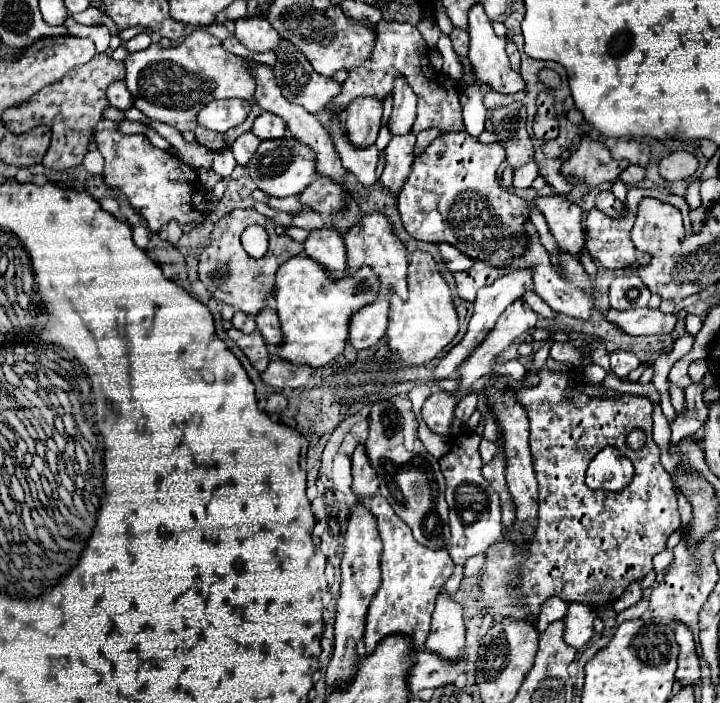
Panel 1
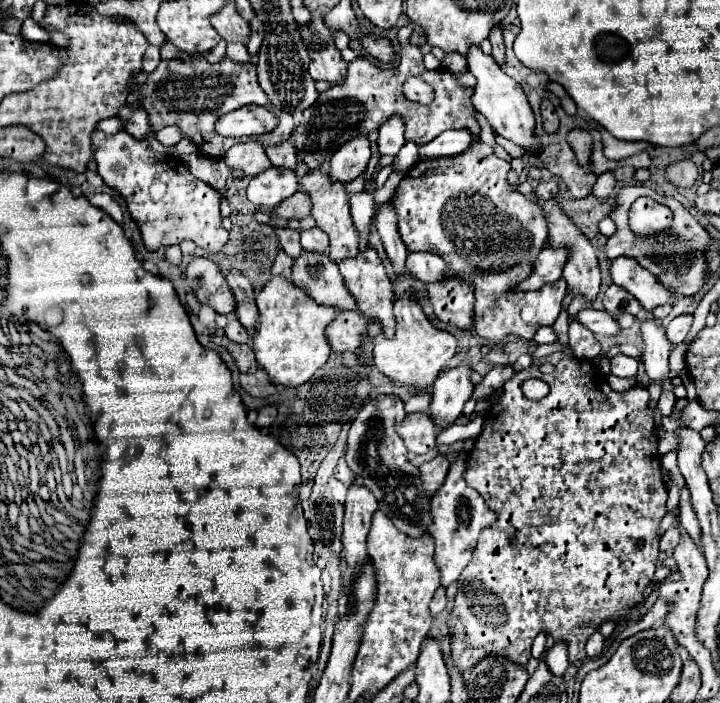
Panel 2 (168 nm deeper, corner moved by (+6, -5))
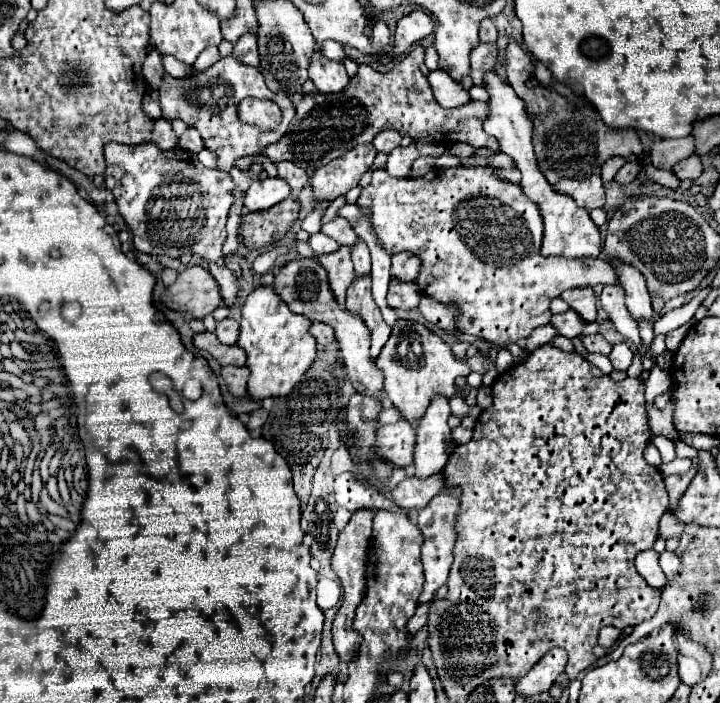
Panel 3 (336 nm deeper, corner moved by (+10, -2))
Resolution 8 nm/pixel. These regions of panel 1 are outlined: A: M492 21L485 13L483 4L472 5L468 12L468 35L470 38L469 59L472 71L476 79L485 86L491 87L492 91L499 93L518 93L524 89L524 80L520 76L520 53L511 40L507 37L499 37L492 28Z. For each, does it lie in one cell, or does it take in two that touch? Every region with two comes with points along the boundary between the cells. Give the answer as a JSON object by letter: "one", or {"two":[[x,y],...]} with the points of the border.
{"A":{"two":[[507,38],[505,50],[509,65],[519,73]]}}

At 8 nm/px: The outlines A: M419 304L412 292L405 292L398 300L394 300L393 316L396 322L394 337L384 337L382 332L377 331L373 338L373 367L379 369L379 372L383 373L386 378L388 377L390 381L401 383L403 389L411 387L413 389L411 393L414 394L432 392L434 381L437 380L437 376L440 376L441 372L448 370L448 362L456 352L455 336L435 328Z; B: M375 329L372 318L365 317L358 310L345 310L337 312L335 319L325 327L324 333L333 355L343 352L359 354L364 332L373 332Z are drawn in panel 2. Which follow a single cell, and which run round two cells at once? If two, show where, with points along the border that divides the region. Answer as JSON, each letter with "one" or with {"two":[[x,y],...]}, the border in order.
{"A":"one","B":"one"}

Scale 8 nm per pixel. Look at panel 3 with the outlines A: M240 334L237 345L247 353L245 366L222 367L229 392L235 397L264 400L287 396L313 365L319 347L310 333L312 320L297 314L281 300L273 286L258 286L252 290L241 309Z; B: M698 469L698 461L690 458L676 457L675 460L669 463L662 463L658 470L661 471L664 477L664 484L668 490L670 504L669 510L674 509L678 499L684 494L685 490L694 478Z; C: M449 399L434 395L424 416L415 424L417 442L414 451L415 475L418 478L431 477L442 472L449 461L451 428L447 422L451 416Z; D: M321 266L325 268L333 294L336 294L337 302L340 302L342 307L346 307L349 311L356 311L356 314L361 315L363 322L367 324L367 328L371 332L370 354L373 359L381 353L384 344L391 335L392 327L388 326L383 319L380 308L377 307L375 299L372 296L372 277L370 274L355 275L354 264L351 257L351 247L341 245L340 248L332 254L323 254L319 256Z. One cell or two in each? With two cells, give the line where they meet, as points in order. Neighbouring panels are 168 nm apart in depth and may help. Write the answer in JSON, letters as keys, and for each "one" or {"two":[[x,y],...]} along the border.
{"A":{"two":[[246,364],[250,372],[246,381],[248,396]]},"B":{"two":[[695,460],[692,463],[691,470],[686,475],[667,474],[663,476]]},"C":"one","D":{"two":[[356,275],[345,290],[344,306]]}}

